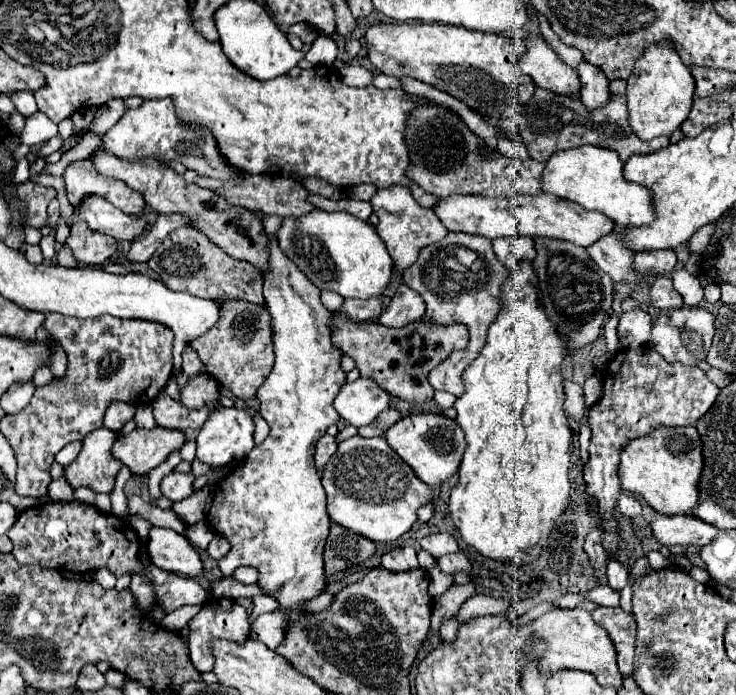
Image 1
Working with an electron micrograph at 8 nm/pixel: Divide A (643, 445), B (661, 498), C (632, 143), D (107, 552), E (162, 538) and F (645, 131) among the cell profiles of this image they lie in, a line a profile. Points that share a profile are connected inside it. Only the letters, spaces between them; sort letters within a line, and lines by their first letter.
A B
C
D
E
F

